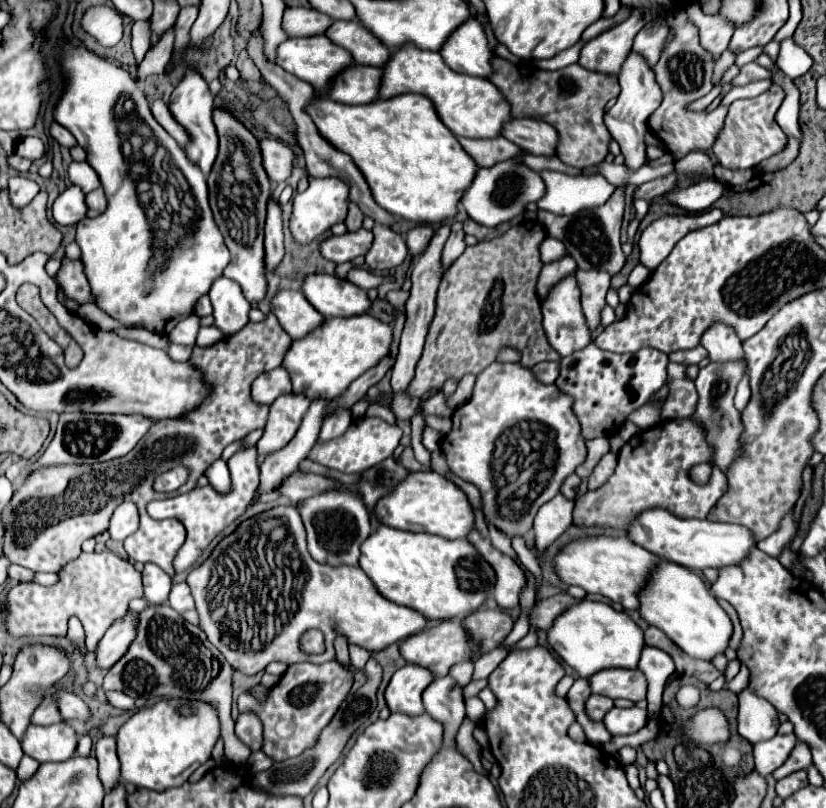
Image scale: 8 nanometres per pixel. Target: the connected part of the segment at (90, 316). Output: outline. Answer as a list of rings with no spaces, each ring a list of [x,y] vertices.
[[[82,304],[76,312],[82,320],[86,320],[88,324],[100,328],[100,330],[116,330],[116,328],[142,328],[142,326],[124,326],[122,322],[116,322],[112,316],[108,316],[106,312],[102,312],[98,306],[94,304]]]

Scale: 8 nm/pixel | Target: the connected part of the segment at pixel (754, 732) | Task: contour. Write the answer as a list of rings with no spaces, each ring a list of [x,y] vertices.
[[[746,688],[740,694],[740,714],[738,714],[738,732],[748,742],[756,744],[762,740],[770,740],[776,736],[780,726],[776,708],[766,702],[764,698],[758,698],[750,688]]]

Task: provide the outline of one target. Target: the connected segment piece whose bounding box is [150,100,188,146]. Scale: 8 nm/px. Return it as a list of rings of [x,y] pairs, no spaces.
[[[154,100],[150,104],[150,110],[152,110],[152,116],[158,120],[158,124],[162,124],[162,128],[166,128],[166,132],[170,132],[170,136],[174,136],[174,140],[178,140],[178,144],[184,146],[188,142],[186,130],[170,116],[168,106],[162,100]]]

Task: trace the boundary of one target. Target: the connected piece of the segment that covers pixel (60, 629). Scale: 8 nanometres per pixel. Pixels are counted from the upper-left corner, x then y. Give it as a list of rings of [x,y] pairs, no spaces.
[[[114,552],[80,554],[76,560],[66,564],[62,572],[58,572],[56,584],[16,584],[8,590],[6,630],[14,638],[64,636],[68,630],[68,620],[76,616],[86,630],[88,652],[94,652],[98,640],[104,636],[110,624],[126,616],[128,604],[134,598],[142,598],[142,576],[128,560],[122,560]]]

